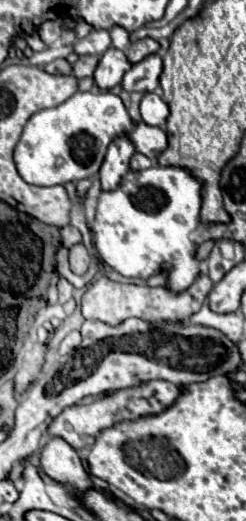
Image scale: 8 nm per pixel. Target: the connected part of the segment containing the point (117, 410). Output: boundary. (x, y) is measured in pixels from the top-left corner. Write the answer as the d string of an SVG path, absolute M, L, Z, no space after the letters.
M152 380L140 388L128 388L128 390L118 390L112 396L106 396L102 400L96 400L92 404L74 404L64 408L48 426L48 434L50 436L60 436L64 438L74 450L84 448L84 446L92 446L94 444L94 436L114 424L126 422L126 420L138 420L144 416L152 416L152 414L160 414L164 412L168 406L174 404L174 400L178 398L178 386L174 386L172 382L166 380Z

